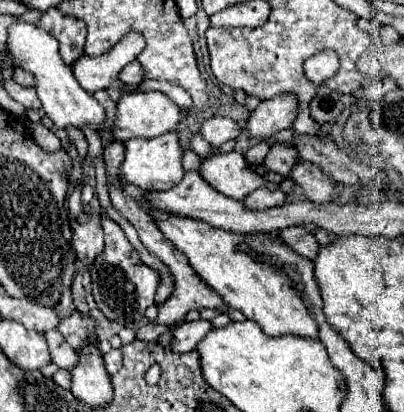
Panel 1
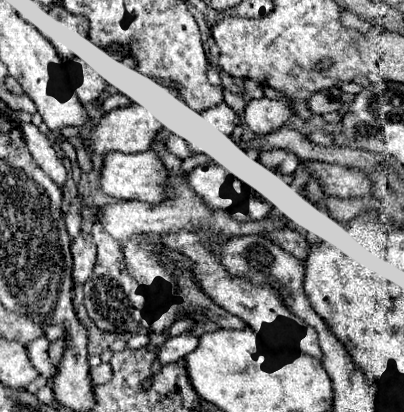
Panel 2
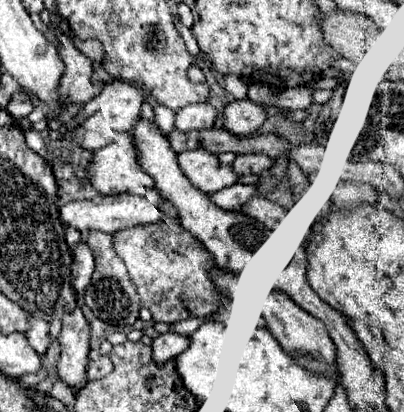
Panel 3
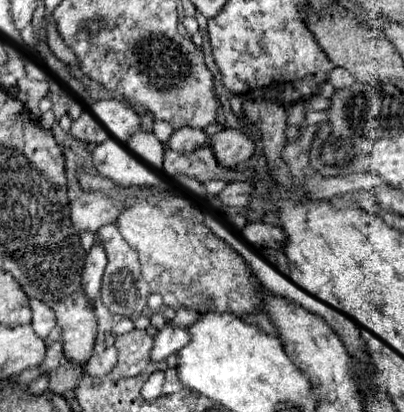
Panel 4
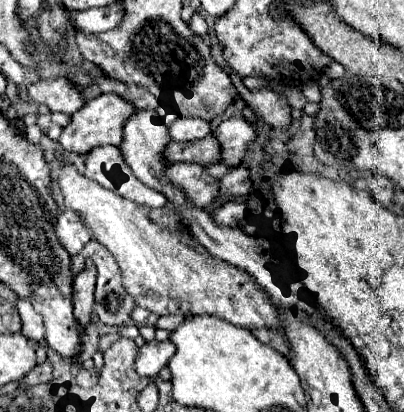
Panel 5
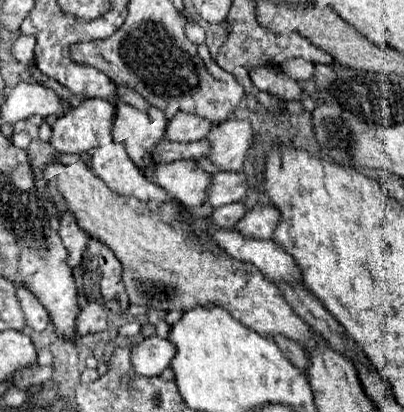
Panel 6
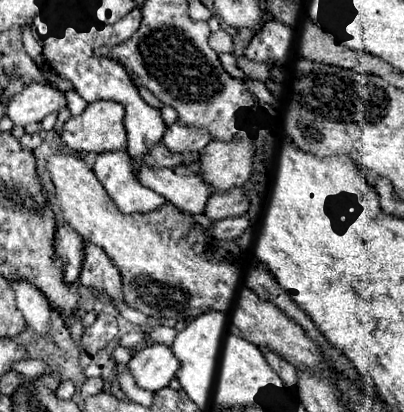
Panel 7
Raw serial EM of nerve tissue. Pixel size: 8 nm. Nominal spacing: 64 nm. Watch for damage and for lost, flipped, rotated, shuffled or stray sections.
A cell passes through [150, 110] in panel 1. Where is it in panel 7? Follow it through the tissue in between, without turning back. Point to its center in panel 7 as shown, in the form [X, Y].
[101, 129]

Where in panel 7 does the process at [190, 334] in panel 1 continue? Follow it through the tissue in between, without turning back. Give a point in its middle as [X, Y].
[155, 368]

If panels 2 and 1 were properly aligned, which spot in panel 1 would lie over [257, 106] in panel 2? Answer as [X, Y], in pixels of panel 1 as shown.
[252, 114]

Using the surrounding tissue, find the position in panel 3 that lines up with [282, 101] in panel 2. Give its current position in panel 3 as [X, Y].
[266, 99]

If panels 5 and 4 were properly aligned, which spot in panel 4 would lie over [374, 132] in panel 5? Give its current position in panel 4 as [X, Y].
[368, 140]

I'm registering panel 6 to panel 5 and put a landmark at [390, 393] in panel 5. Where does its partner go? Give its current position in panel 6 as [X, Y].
[396, 389]

